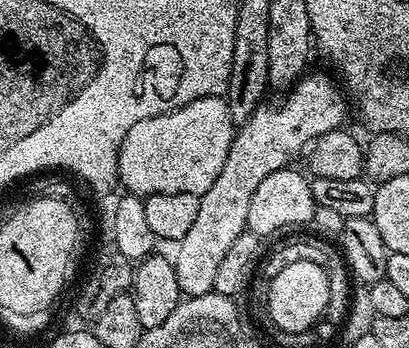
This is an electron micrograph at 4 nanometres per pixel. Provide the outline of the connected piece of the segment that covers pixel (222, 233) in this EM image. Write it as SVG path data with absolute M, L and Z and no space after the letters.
M311 73L301 76L291 89L277 96L280 97L277 101L261 103L254 115L250 115L250 119L233 132L222 172L218 179L214 179L210 191L200 194L198 215L190 231L186 231L184 238L175 246L174 264L181 294L197 297L213 292L214 278L226 251L230 251L234 239L247 230L250 199L254 191L258 191L258 183L262 183L266 175L274 175L274 171L289 168L291 157L299 153L301 156L317 137L345 124L347 109L324 83L323 75Z

